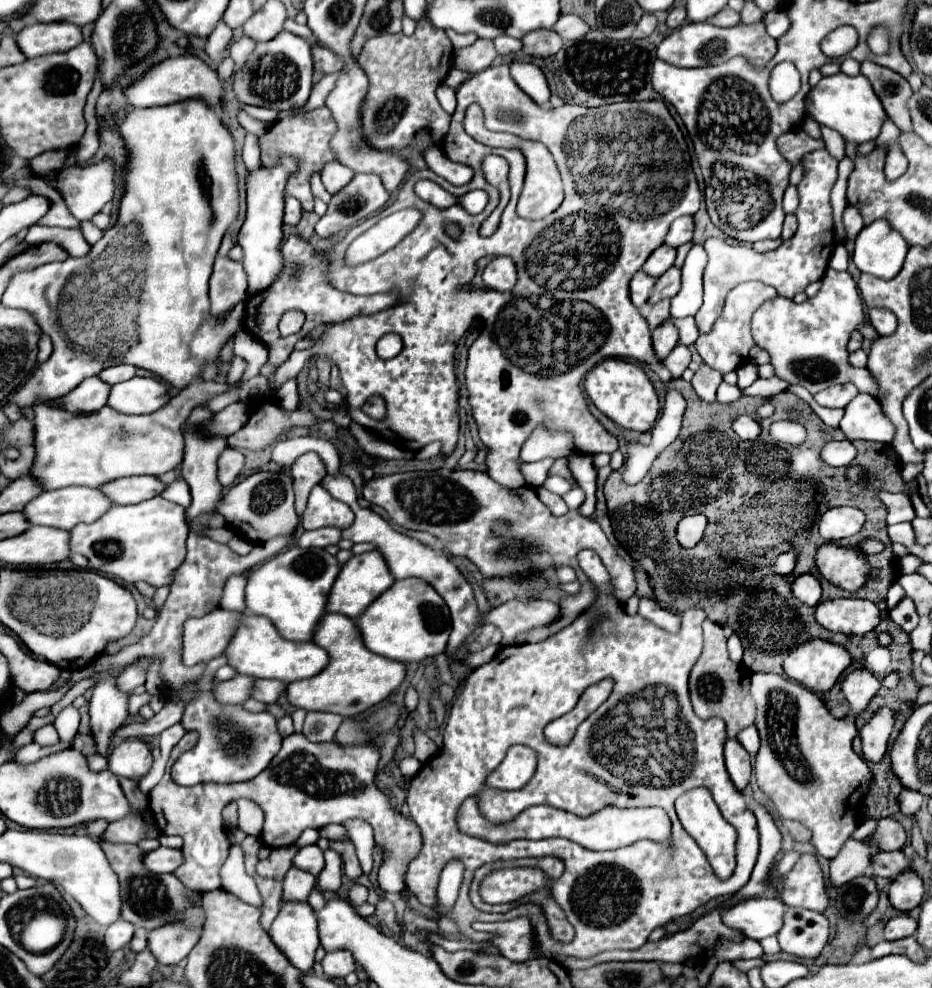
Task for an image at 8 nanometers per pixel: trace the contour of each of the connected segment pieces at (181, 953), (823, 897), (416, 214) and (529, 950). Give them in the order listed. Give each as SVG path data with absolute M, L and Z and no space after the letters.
M184 924L162 926L148 934L148 950L156 958L158 966L174 966L180 964L196 946L200 938L198 934L200 932L196 928Z
M804 854L796 862L784 882L780 898L788 906L826 912L826 908L830 906L830 894L816 854Z
M406 208L382 218L378 224L374 224L368 232L358 236L348 246L344 260L348 262L348 266L354 266L378 258L380 254L402 242L404 236L408 236L420 220L422 212L416 208Z
M514 918L510 922L472 922L478 932L494 934L494 948L512 962L524 962L534 956L532 926L528 918Z

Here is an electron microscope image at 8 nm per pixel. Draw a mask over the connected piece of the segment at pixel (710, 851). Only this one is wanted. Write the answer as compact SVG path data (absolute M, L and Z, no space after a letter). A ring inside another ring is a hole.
M694 788L694 790L688 790L684 792L678 800L676 800L676 812L678 812L678 818L682 822L682 826L688 830L688 834L698 842L698 846L702 846L702 852L708 856L708 862L714 870L714 874L720 879L727 879L732 876L735 866L736 866L736 830L732 824L728 824L710 790L708 788Z

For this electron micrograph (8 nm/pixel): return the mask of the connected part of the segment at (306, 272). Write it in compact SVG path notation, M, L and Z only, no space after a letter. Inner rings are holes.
M288 236L284 240L282 256L284 256L286 266L298 266L298 274L294 274L294 282L274 282L268 290L250 296L246 300L246 320L244 320L244 328L248 332L254 332L264 344L268 344L268 352L270 352L268 360L274 366L282 364L290 356L290 352L294 350L294 344L300 338L304 338L310 330L314 330L316 326L320 326L324 322L340 322L350 316L356 316L358 312L360 314L374 314L374 312L380 312L388 306L394 306L400 300L398 292L357 296L332 288L330 284L326 284L322 280L322 262L320 262L322 258L318 258L314 248L306 240L302 240L300 236ZM288 310L302 310L306 314L306 322L298 334L280 338L278 322L280 322L282 314Z

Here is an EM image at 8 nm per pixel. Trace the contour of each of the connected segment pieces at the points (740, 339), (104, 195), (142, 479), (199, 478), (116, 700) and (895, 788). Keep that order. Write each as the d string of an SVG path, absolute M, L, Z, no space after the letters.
M744 282L744 284L738 284L736 290L732 290L726 298L726 306L724 306L724 312L722 316L716 320L714 328L710 330L708 334L700 335L695 342L696 349L703 359L703 361L726 374L726 372L732 372L736 370L738 366L742 366L746 360L748 360L748 352L750 348L756 346L754 338L752 338L752 314L768 300L774 300L776 298L776 290L772 290L772 286L766 286L766 284L760 284L760 282Z
M110 160L92 166L70 166L58 172L56 188L70 214L84 222L110 202L114 192L112 176L114 168Z
M128 476L106 482L100 490L114 504L136 504L158 496L160 490L164 490L164 484L156 476Z
M196 408L194 414L184 424L186 426L186 432L184 432L186 446L184 446L184 460L182 460L180 468L182 468L182 476L188 482L190 492L192 492L192 506L186 510L190 514L190 518L196 518L202 512L214 512L216 504L222 498L222 484L216 478L216 460L222 454L222 450L226 448L226 440L224 438L204 438L196 432L196 426L200 426L202 422L206 422L210 418L212 418L212 414L206 408Z
M116 678L98 682L90 698L90 732L96 752L102 758L110 756L114 732L128 718L128 694L116 688Z
M884 756L880 762L868 762L872 770L872 786L862 802L862 812L868 818L886 818L894 816L898 808L898 794L902 784L898 776L892 772L890 756Z

